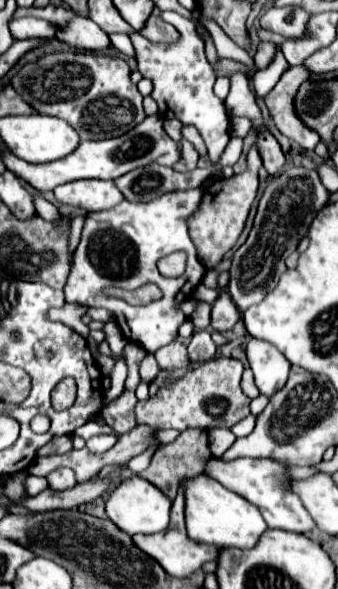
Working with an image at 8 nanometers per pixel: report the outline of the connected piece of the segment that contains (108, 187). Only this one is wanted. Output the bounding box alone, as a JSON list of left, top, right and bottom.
[53,179,123,211]

